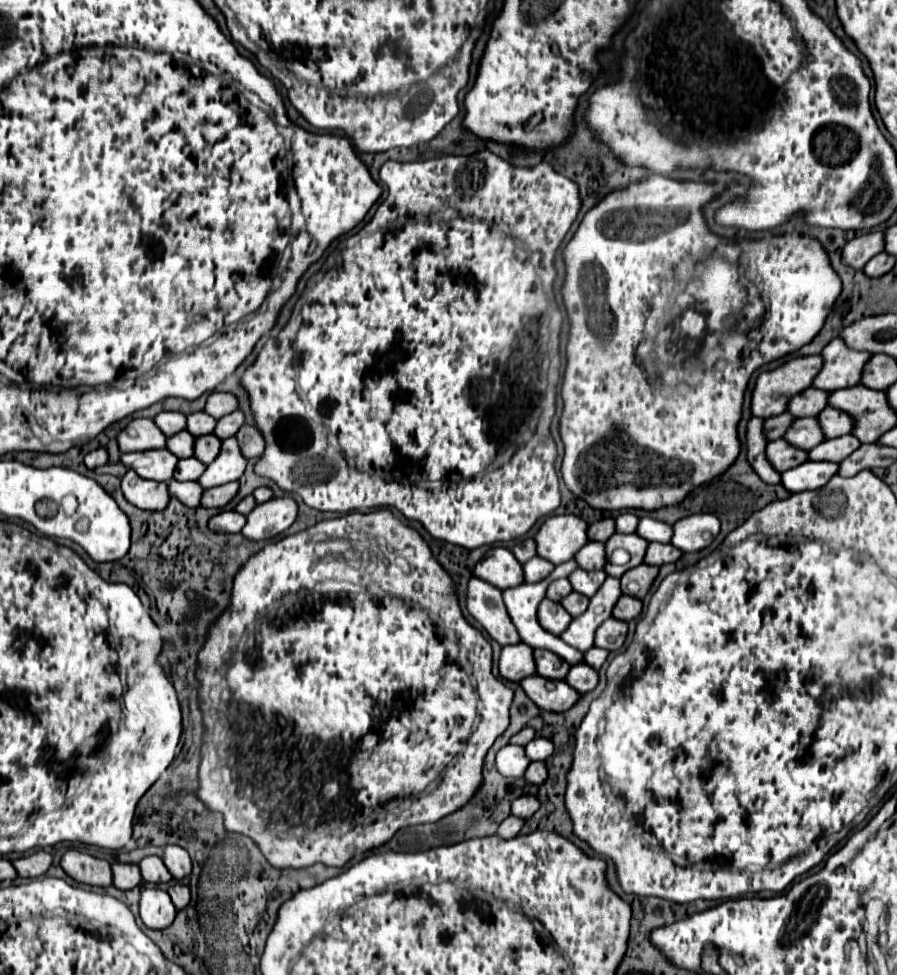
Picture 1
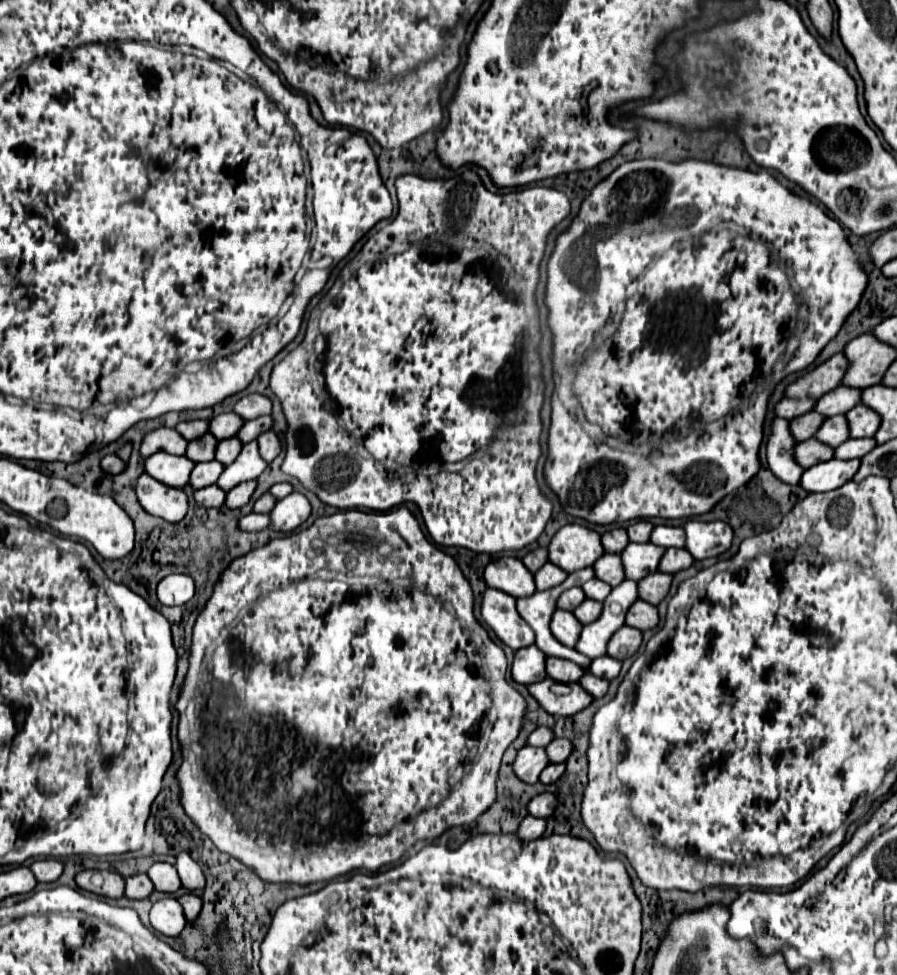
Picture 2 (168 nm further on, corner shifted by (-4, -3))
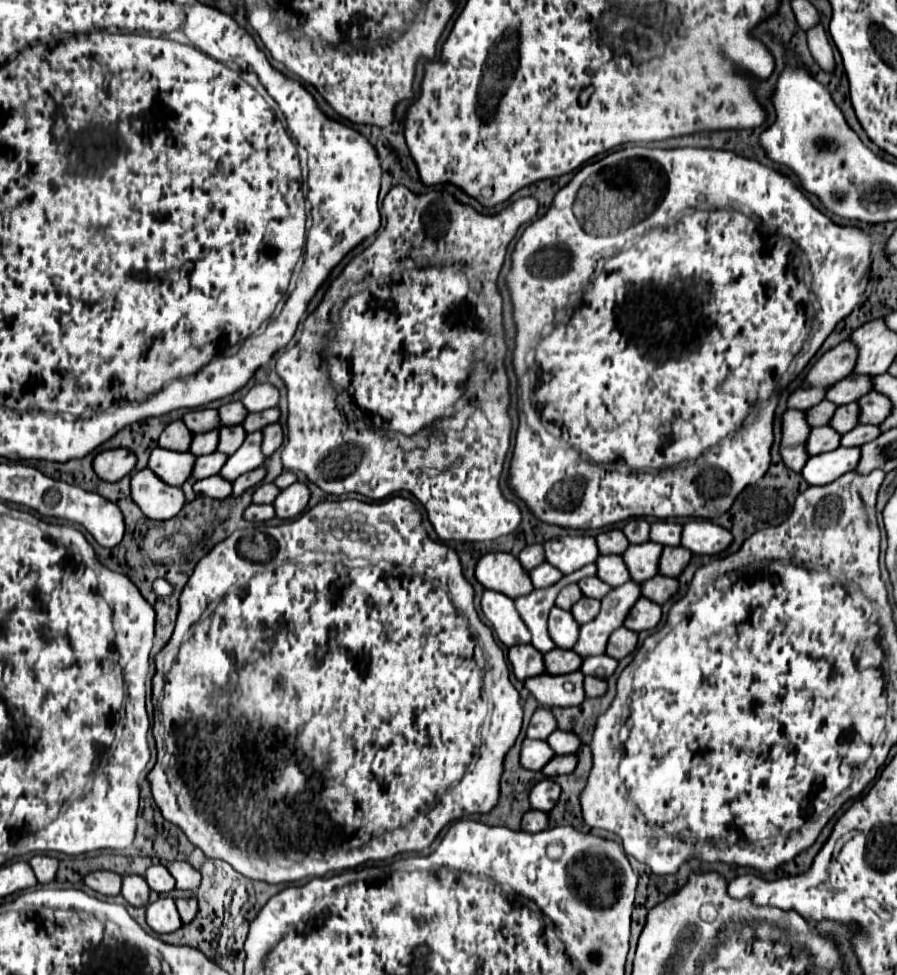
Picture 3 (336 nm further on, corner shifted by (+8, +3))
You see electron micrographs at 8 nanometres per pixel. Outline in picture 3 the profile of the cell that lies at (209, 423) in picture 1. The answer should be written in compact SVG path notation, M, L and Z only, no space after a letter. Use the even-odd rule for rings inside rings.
M234 401L234 403L228 403L228 405L222 405L218 411L220 411L222 425L240 425L242 419L246 419L246 415L248 415L246 407L242 407L240 401Z

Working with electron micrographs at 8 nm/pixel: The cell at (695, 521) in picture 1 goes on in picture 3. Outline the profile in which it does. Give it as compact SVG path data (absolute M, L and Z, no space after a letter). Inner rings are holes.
M690 521L682 531L682 547L696 555L718 555L732 543L732 533L710 521Z

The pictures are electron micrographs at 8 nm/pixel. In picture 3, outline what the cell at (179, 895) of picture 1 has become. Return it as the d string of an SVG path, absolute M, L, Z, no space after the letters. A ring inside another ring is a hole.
M194 897L176 899L176 907L178 907L178 913L182 917L182 923L190 923L196 917L196 913L198 913L198 901Z

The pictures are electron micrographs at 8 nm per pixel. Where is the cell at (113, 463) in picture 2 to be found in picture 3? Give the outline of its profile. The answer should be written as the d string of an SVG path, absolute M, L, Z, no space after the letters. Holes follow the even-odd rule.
M124 447L108 449L96 455L94 471L102 481L116 483L118 479L130 475L136 467L136 455Z

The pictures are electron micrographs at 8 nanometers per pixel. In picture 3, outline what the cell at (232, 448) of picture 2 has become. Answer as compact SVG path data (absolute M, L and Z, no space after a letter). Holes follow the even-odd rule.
M234 425L234 427L220 427L220 443L218 443L218 451L232 455L234 451L238 451L238 447L244 443L246 439L246 431L242 425Z

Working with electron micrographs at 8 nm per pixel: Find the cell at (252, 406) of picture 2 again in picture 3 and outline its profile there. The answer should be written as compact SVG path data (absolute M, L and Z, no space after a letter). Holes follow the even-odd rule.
M262 383L262 385L254 385L246 397L242 399L244 407L248 411L264 411L264 409L270 409L270 407L276 407L280 401L280 391L270 385L270 383Z

